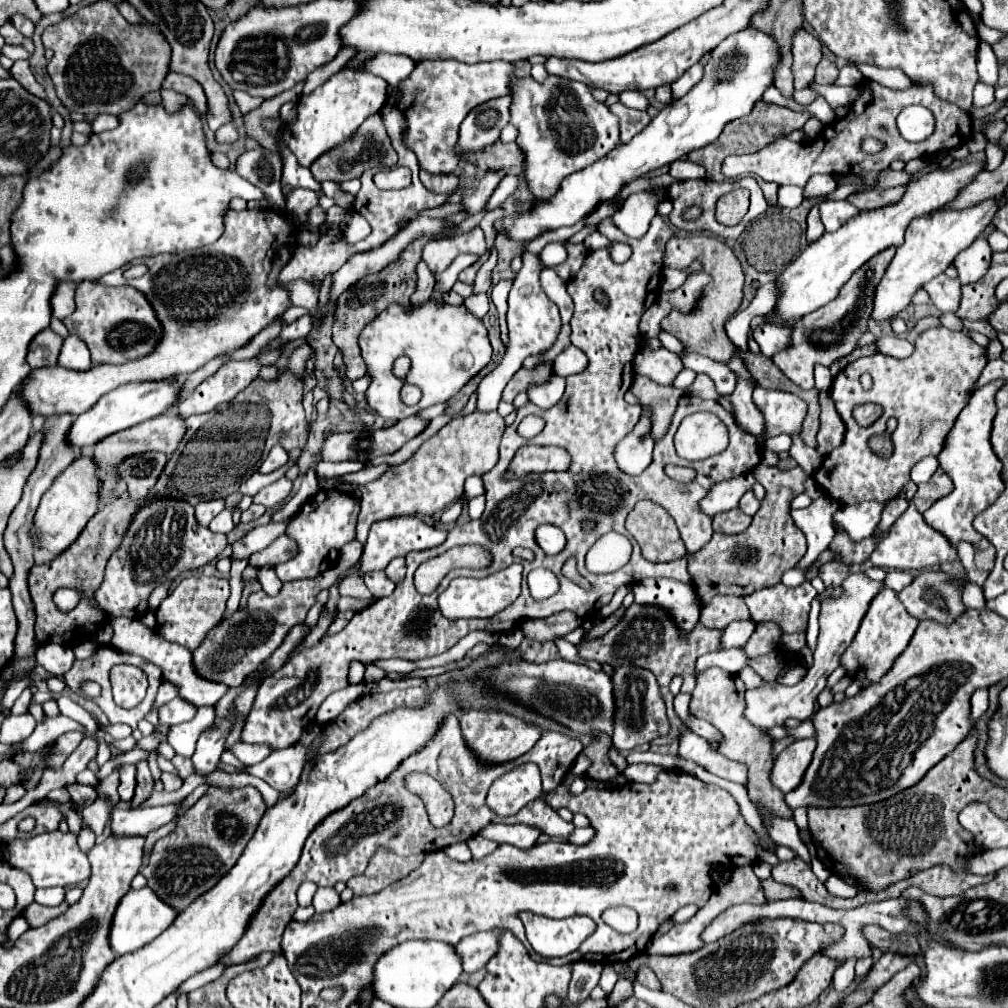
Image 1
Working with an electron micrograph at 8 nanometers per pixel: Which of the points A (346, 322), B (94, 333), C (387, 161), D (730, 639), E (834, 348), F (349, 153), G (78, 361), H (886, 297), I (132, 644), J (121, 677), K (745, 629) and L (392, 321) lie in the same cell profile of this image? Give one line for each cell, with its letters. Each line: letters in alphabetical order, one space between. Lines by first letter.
A
B
C F
D K
E
G
H
I
J
L

